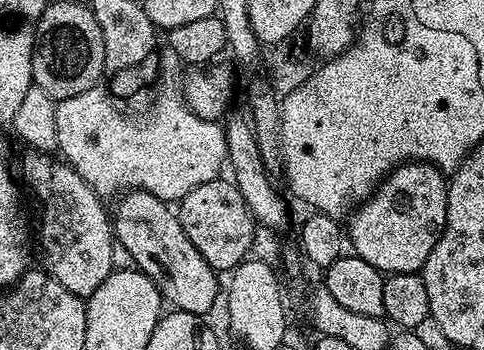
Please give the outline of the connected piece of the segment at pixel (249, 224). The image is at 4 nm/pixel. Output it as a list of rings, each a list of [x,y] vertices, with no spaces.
[[[219,179],[200,183],[200,187],[192,187],[192,191],[188,191],[188,195],[177,202],[176,212],[180,227],[184,227],[184,235],[192,239],[192,247],[204,255],[215,271],[232,271],[251,256],[256,222],[248,211],[248,205],[244,203],[244,195],[240,195],[233,180]]]

